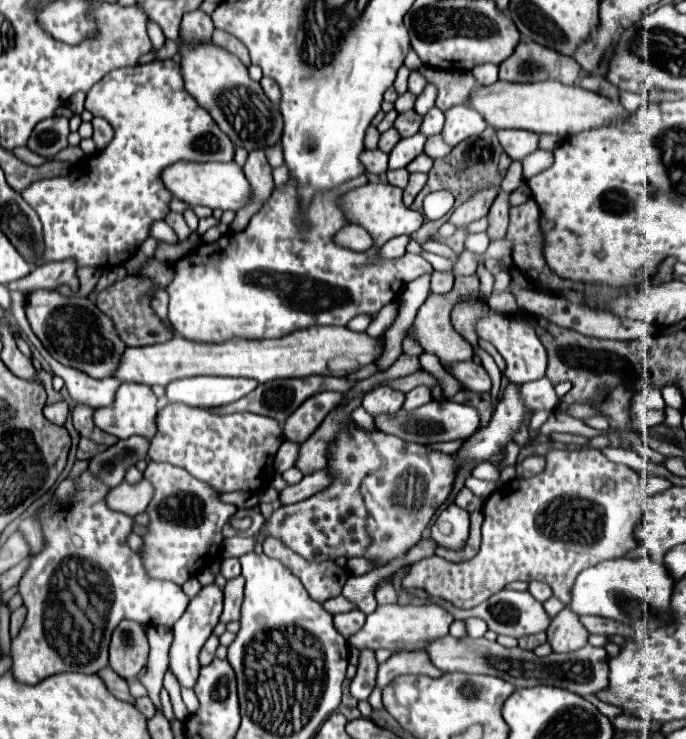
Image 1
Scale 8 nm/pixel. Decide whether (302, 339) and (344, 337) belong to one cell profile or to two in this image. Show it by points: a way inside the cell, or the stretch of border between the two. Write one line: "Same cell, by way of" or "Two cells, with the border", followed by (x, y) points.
Same cell, by way of (323, 335)

